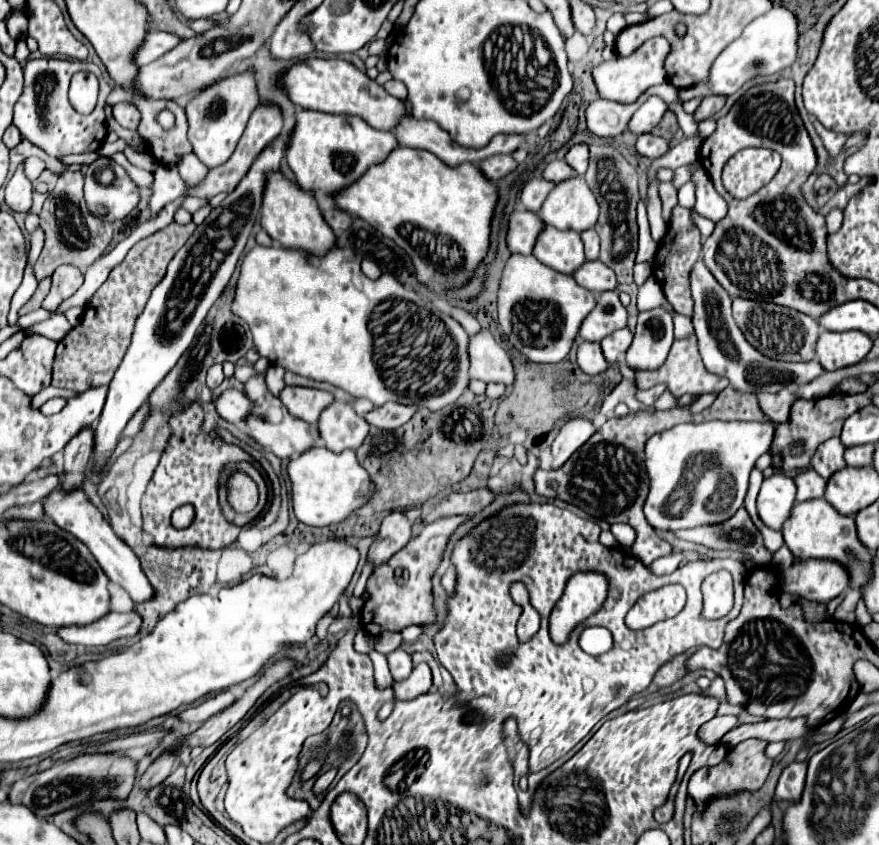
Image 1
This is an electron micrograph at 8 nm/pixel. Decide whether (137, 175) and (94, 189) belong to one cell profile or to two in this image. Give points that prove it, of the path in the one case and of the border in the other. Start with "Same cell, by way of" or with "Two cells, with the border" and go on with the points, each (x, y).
Two cells, with the border (110, 156), (112, 161), (119, 163), (126, 170), (130, 179), (140, 188)

